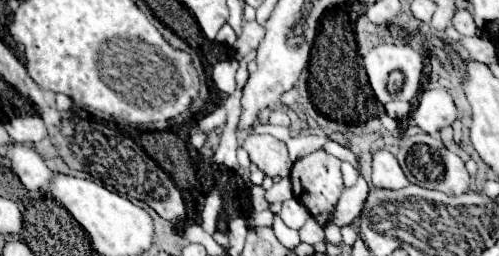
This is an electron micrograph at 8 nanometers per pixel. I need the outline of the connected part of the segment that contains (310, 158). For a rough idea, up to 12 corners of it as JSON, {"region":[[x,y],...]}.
{"region":[[325,149],[291,169],[295,197],[325,225],[341,191],[341,161]]}

